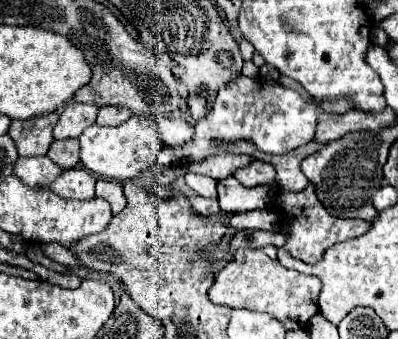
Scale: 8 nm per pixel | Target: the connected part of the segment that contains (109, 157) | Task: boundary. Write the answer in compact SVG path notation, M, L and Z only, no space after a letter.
M133 115L127 123L117 127L101 127L91 125L87 127L81 137L81 165L95 175L107 177L107 179L131 179L145 171L149 165L155 163L157 153L161 149L159 141L159 125L153 117L137 117Z

